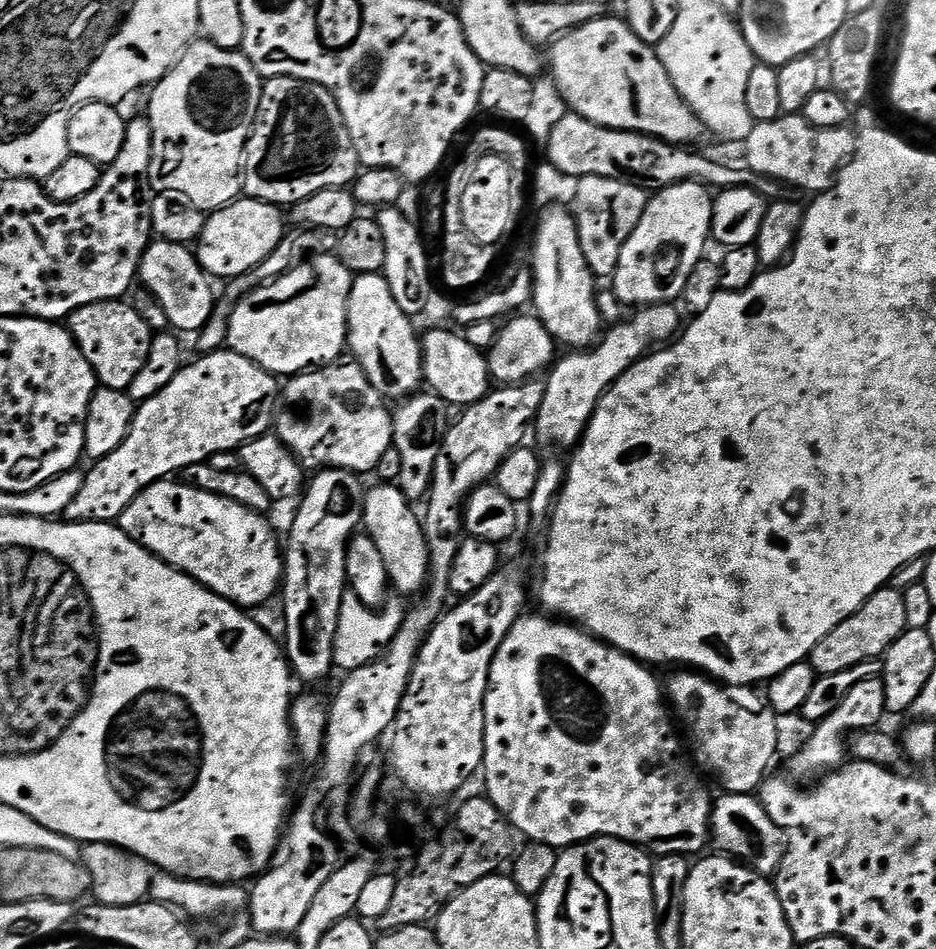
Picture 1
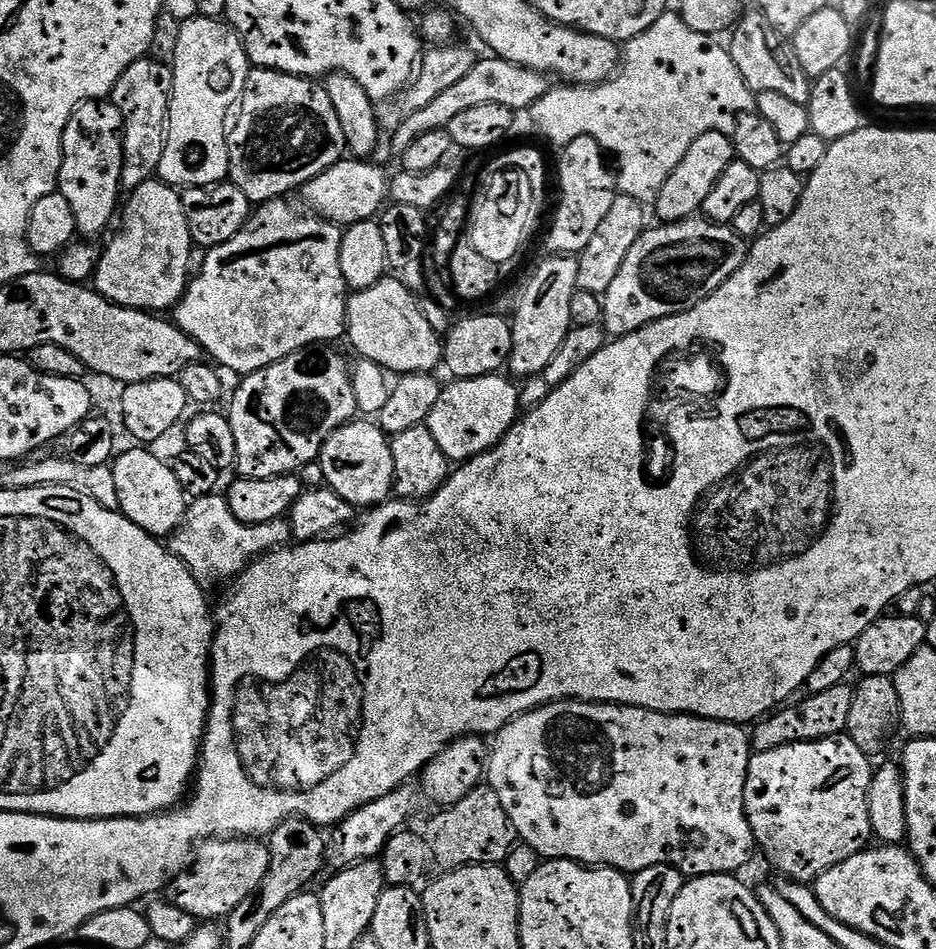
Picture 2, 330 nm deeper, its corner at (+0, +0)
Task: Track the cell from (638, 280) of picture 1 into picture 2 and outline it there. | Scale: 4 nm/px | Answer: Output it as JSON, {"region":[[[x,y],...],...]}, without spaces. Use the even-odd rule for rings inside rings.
{"region":[[[707,132],[702,134],[686,150],[686,158],[678,162],[678,170],[666,178],[666,186],[658,193],[654,201],[657,221],[666,224],[676,224],[679,220],[691,220],[700,212],[702,202],[706,202],[706,197],[710,195],[710,190],[714,190],[714,182],[722,178],[722,173],[726,171],[726,166],[730,166],[732,160],[737,159],[736,148],[732,145],[732,137],[726,132]]]}

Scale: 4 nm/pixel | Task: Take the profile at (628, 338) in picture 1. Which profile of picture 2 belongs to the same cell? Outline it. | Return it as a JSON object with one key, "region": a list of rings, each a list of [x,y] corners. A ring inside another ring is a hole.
{"region":[[[693,218],[679,220],[676,224],[661,223],[656,227],[660,228],[649,227],[638,238],[638,242],[630,246],[630,254],[626,254],[622,270],[618,270],[614,282],[610,282],[610,290],[604,292],[602,323],[609,337],[629,336],[655,320],[676,316],[698,306],[698,302],[712,296],[718,286],[726,283],[744,265],[744,259],[748,256],[749,241],[727,224],[712,224],[703,218]]]}

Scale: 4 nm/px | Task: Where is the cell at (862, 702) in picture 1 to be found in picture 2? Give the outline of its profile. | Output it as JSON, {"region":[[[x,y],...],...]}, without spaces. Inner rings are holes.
{"region":[[[847,734],[831,736],[825,740],[811,740],[801,744],[787,744],[778,746],[778,750],[766,750],[757,752],[753,755],[751,762],[748,763],[748,773],[746,774],[746,786],[744,787],[744,809],[748,815],[748,821],[752,827],[752,833],[756,839],[757,845],[762,849],[764,847],[764,856],[777,869],[779,875],[787,876],[789,880],[798,880],[801,882],[815,882],[819,876],[826,870],[846,862],[854,854],[863,852],[869,847],[873,839],[872,827],[870,826],[870,806],[868,805],[868,795],[870,794],[870,782],[874,771],[874,764],[870,756],[863,753],[851,740]]]}

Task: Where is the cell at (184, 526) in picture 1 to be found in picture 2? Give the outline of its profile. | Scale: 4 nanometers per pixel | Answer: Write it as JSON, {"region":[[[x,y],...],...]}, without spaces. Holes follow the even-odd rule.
{"region":[[[132,447],[136,448],[129,452],[121,451],[111,465],[119,511],[150,535],[157,538],[171,537],[184,523],[190,507],[189,497],[184,495],[182,486],[178,486],[178,478],[174,478],[174,470],[167,459],[159,460],[147,447]]]}

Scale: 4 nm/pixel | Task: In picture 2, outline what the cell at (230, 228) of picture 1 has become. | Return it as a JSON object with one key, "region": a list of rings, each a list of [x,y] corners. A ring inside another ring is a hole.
{"region":[[[345,158],[330,166],[330,170],[315,176],[302,189],[304,200],[309,204],[307,207],[315,215],[341,226],[373,219],[385,207],[388,200],[390,176],[372,163],[376,162],[369,162],[364,158]]]}

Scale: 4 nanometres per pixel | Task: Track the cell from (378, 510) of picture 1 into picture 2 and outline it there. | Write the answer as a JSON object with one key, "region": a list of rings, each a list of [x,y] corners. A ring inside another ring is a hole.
{"region":[[[356,418],[351,424],[343,424],[322,446],[319,462],[325,475],[325,485],[333,488],[338,494],[342,494],[342,498],[356,505],[357,509],[371,510],[393,495],[396,475],[394,474],[392,442],[388,433],[380,429],[379,423],[371,419]]]}

